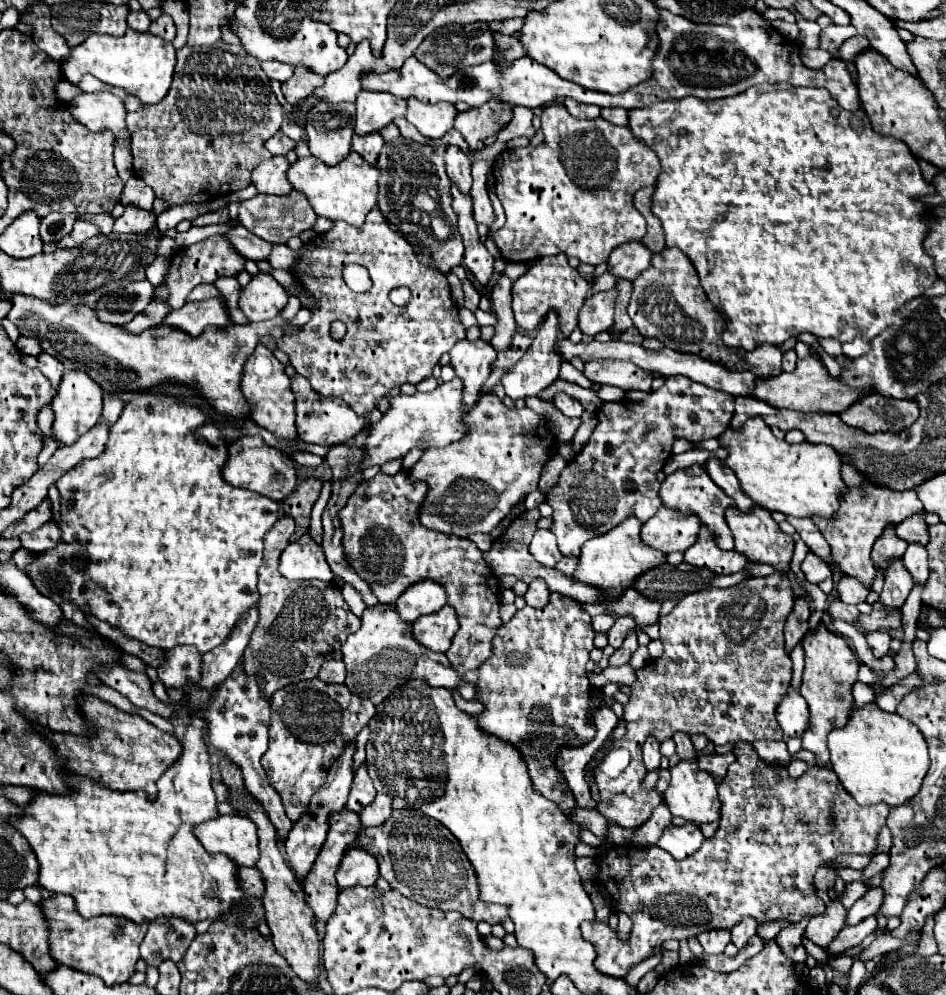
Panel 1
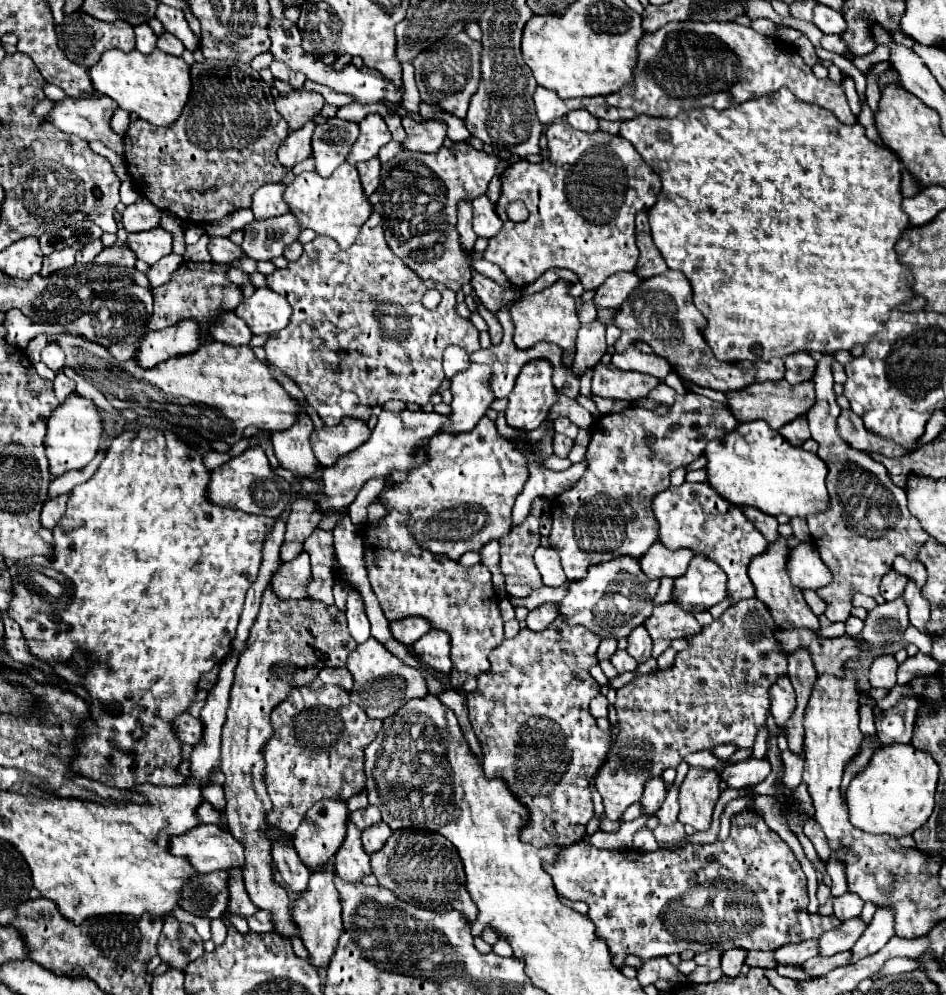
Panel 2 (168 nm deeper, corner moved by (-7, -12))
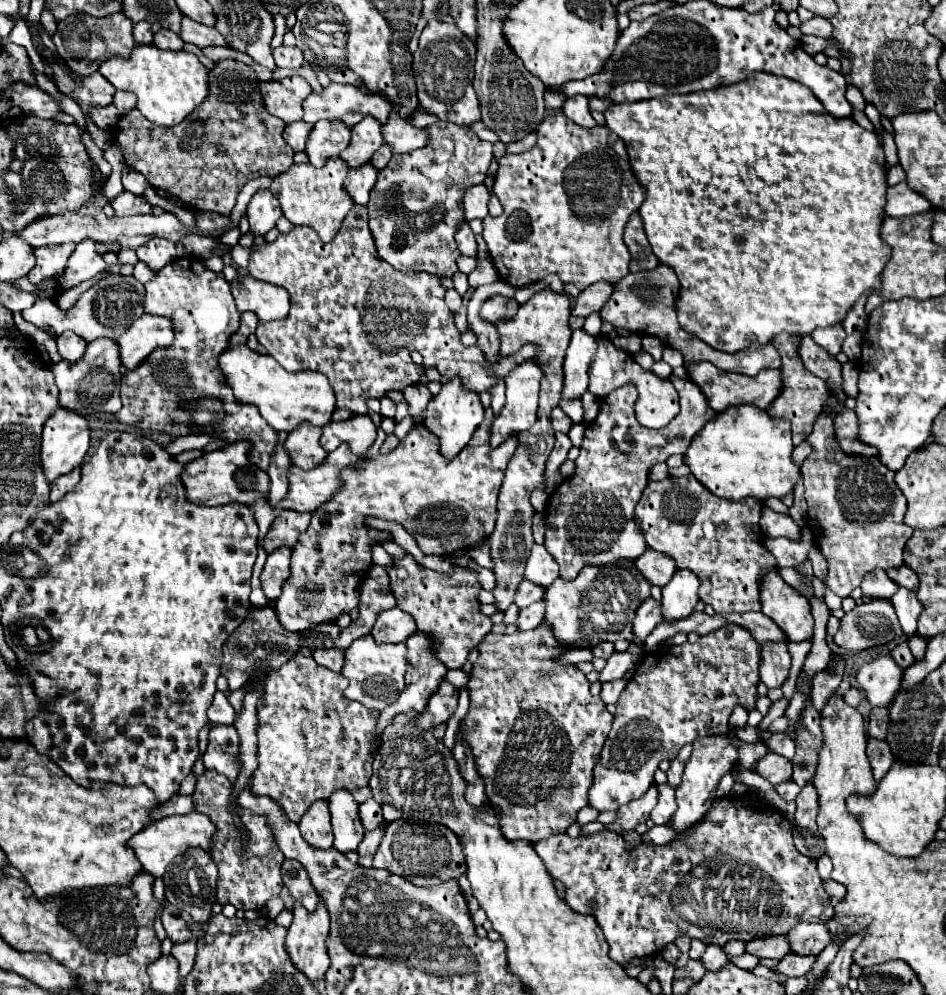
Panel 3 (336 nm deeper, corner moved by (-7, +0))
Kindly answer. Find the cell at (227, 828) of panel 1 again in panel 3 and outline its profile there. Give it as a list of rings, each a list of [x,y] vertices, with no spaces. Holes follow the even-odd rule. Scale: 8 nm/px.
[[[192,811],[188,815],[170,815],[170,817],[162,817],[158,821],[150,823],[150,827],[144,827],[138,835],[134,835],[130,839],[130,847],[134,847],[138,861],[142,863],[142,867],[148,873],[152,873],[154,877],[162,877],[166,871],[166,865],[176,855],[186,853],[192,847],[202,847],[204,851],[210,851],[214,833],[216,833],[216,825],[204,813]]]

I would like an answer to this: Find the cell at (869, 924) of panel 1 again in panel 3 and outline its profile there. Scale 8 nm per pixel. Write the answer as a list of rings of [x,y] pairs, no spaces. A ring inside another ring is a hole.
[[[790,953],[786,957],[780,959],[780,963],[774,967],[774,971],[790,975],[790,977],[802,977],[806,975],[816,963],[814,955],[798,955],[798,953]]]

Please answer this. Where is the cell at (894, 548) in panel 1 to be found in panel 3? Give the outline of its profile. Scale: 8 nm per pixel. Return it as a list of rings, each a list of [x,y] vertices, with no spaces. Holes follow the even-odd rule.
[[[874,569],[864,575],[862,591],[864,591],[864,595],[870,595],[870,597],[890,599],[890,595],[894,595],[894,591],[898,591],[898,585],[886,575],[884,569]]]

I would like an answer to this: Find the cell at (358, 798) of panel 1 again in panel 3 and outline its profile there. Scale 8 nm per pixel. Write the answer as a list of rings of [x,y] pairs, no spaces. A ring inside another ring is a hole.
[[[368,799],[360,805],[360,819],[362,819],[362,825],[366,831],[378,827],[384,819],[382,819],[382,807],[378,801],[374,799]]]

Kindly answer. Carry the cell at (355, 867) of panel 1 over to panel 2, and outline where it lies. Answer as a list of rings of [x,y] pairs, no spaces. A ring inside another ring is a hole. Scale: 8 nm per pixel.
[[[348,819],[346,825],[346,839],[342,847],[338,849],[334,857],[334,869],[340,875],[340,879],[358,883],[364,875],[370,875],[370,857],[366,855],[362,841],[360,841],[360,829],[354,827],[354,823]]]

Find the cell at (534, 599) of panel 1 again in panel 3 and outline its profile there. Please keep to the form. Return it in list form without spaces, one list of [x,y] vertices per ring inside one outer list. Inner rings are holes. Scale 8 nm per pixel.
[[[538,601],[538,603],[528,605],[518,615],[518,621],[516,621],[518,629],[520,631],[530,631],[530,629],[538,627],[542,623],[542,619],[544,619],[544,613],[546,613],[546,603],[544,601]]]

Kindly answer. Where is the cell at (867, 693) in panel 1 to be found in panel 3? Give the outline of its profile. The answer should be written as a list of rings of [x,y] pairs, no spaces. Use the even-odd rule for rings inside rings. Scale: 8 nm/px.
[[[868,737],[868,759],[872,763],[872,771],[874,771],[874,779],[878,781],[882,773],[886,773],[890,769],[890,763],[894,761],[892,757],[892,749],[886,741]]]

